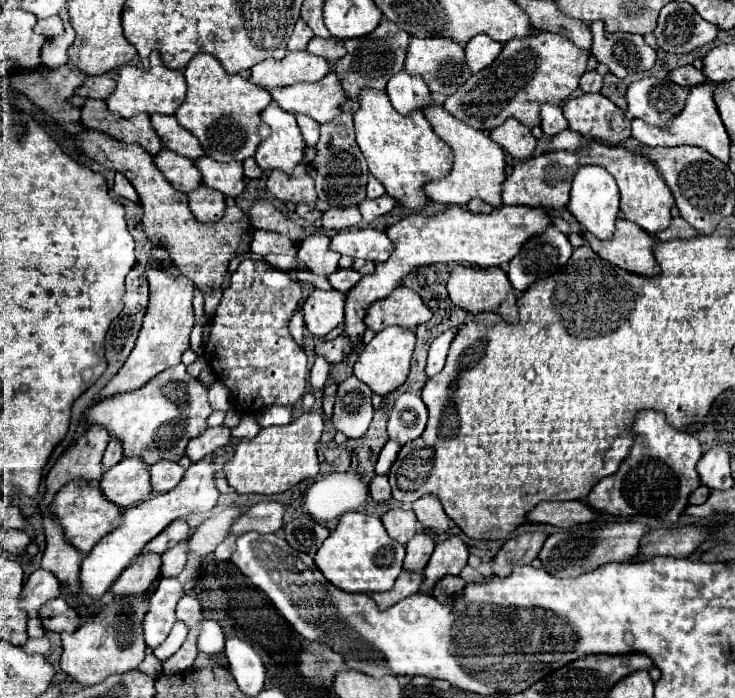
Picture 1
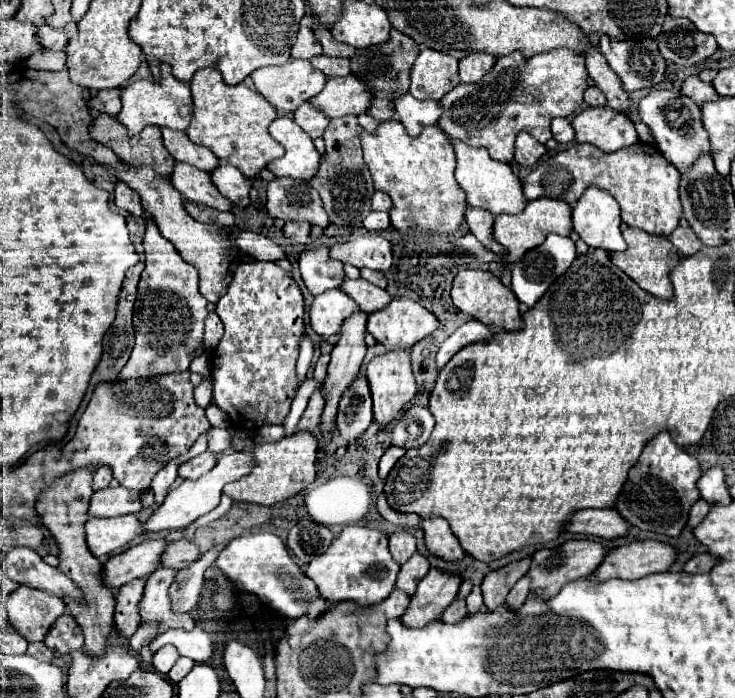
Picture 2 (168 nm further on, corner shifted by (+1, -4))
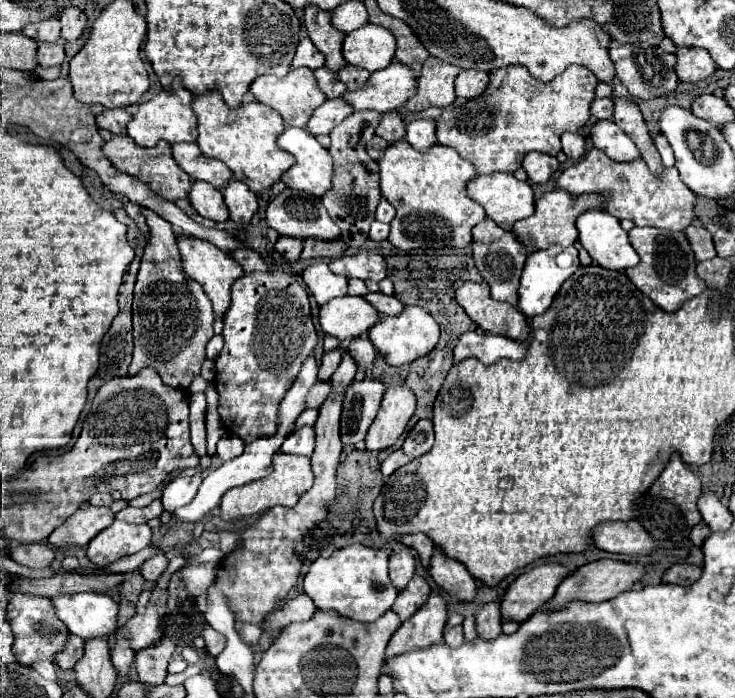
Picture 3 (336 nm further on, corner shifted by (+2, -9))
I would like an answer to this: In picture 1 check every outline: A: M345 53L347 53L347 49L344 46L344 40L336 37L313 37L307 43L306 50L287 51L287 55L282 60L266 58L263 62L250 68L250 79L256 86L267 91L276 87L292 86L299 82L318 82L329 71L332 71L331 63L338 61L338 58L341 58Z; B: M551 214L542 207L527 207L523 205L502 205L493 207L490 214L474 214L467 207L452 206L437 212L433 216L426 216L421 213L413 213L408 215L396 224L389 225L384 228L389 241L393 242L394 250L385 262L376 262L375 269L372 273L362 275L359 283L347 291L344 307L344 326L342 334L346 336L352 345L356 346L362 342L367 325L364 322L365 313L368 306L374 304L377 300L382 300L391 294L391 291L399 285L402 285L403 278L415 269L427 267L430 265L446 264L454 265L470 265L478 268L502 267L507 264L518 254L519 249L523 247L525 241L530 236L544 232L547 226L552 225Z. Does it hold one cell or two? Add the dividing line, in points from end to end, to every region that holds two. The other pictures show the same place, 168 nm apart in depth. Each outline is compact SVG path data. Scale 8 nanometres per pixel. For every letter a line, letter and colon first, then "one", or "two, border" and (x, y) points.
A: two, border (306, 50), (324, 57), (330, 63)
B: one

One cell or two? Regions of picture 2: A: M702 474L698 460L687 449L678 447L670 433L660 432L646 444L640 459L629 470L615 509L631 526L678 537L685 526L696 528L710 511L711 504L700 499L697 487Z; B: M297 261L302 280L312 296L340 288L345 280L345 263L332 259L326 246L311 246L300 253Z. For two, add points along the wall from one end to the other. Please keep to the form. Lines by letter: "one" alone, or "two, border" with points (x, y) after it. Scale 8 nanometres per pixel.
A: two, border (699, 499), (690, 507), (686, 522), (688, 525)
B: one

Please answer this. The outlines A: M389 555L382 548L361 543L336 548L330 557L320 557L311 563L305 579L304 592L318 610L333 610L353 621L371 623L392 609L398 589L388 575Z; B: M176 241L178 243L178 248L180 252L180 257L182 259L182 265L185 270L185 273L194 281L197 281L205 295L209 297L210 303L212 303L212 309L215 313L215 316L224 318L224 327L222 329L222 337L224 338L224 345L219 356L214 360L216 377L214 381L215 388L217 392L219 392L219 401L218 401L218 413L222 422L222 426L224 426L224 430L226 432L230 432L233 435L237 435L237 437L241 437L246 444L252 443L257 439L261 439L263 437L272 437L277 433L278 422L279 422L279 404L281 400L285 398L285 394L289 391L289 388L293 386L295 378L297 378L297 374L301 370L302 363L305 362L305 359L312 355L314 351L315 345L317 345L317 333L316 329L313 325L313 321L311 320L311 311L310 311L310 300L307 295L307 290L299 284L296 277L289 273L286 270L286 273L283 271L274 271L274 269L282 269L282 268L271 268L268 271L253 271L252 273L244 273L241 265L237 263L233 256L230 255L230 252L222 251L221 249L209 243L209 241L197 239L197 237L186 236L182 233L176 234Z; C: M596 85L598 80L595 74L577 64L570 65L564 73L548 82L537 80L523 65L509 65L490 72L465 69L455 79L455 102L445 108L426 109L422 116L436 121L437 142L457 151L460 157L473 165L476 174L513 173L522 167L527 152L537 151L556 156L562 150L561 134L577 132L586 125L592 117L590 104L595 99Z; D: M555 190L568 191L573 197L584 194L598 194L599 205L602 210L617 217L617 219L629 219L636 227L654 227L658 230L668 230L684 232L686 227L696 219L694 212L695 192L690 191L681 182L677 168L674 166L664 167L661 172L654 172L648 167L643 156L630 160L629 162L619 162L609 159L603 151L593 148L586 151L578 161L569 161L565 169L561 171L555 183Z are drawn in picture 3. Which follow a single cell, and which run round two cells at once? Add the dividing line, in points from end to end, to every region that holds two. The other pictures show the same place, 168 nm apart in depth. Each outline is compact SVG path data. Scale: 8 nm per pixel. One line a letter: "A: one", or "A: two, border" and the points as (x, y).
A: one
B: two, border (244, 273), (231, 284), (229, 305), (223, 315), (224, 317)
C: two, border (489, 72), (488, 82), (480, 94), (471, 98), (456, 97)
D: one

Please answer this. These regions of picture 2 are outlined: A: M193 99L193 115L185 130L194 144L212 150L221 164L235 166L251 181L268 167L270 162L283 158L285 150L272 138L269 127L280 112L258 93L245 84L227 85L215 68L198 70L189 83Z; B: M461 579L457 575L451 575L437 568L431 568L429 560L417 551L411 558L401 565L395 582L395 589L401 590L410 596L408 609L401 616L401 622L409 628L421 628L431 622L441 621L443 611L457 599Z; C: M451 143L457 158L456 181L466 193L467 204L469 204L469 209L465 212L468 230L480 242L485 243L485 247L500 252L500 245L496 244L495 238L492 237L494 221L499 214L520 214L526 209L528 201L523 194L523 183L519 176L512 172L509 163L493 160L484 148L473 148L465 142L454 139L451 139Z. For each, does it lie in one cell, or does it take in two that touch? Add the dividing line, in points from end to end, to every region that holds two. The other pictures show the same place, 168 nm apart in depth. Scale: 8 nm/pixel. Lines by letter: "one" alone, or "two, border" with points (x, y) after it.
A: one
B: two, border (430, 566), (427, 574), (417, 584), (415, 592), (410, 597)
C: two, border (469, 207), (485, 209), (495, 216)

